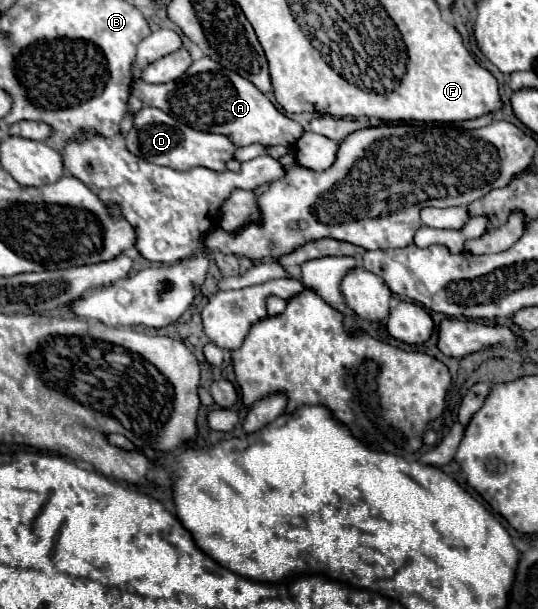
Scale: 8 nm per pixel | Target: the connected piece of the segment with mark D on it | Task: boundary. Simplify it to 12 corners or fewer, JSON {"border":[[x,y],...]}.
{"border":[[141,108],[127,150],[147,162],[225,170],[235,146]]}

